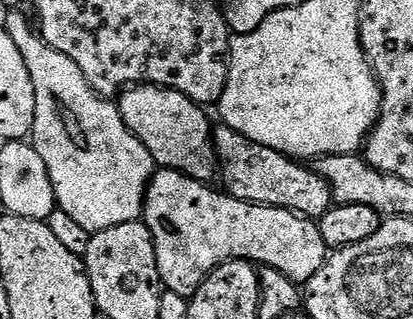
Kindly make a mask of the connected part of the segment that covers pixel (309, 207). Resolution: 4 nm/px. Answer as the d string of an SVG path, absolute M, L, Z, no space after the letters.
M220 124L213 133L215 151L217 154L217 173L223 177L222 188L233 199L244 201L250 205L272 205L278 209L287 209L308 219L318 219L325 216L333 207L329 183L321 179L314 168L305 166L273 151L269 147L261 147L261 143L253 143L245 139L228 125Z

